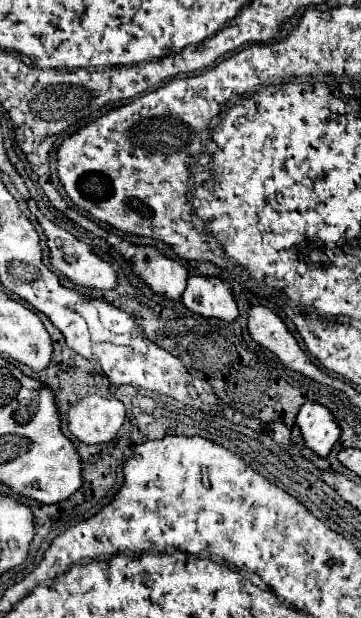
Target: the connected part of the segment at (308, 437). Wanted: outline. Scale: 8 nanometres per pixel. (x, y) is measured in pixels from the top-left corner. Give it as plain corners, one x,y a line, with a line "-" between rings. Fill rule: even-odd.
309,401
299,409
297,425
301,429
305,445
311,447
319,457
327,457
341,437
341,427
335,421
333,413
325,405
315,401

